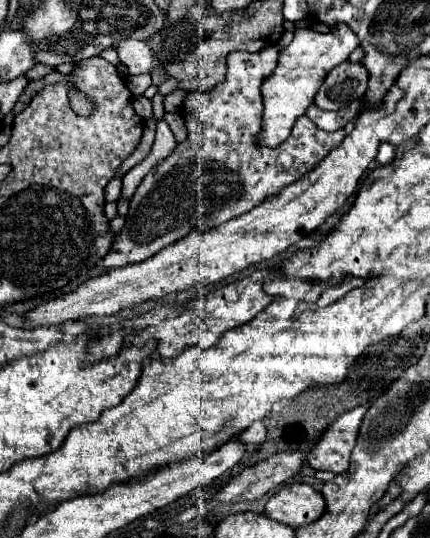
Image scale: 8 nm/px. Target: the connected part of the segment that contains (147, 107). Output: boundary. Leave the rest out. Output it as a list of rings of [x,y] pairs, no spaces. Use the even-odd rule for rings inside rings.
[[[143,95],[133,99],[133,109],[135,109],[135,111],[137,111],[137,115],[139,115],[139,117],[143,117],[145,121],[153,115],[153,113],[151,113],[151,101],[149,101],[149,99],[145,99]]]

